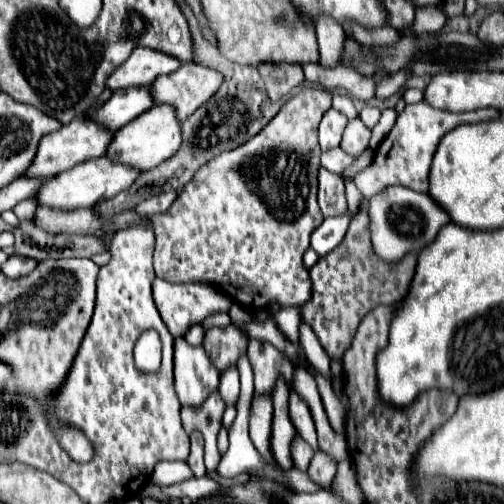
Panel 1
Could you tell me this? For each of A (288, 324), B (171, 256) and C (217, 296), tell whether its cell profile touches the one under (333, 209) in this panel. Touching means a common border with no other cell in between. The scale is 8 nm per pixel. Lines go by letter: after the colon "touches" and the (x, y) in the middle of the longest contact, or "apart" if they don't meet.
A: apart
B: touches (316, 195)
C: apart

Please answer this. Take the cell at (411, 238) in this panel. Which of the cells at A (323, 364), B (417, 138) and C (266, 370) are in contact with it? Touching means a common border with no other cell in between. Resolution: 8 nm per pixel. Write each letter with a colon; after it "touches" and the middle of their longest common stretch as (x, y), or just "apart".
A: apart
B: touches (401, 186)
C: apart

